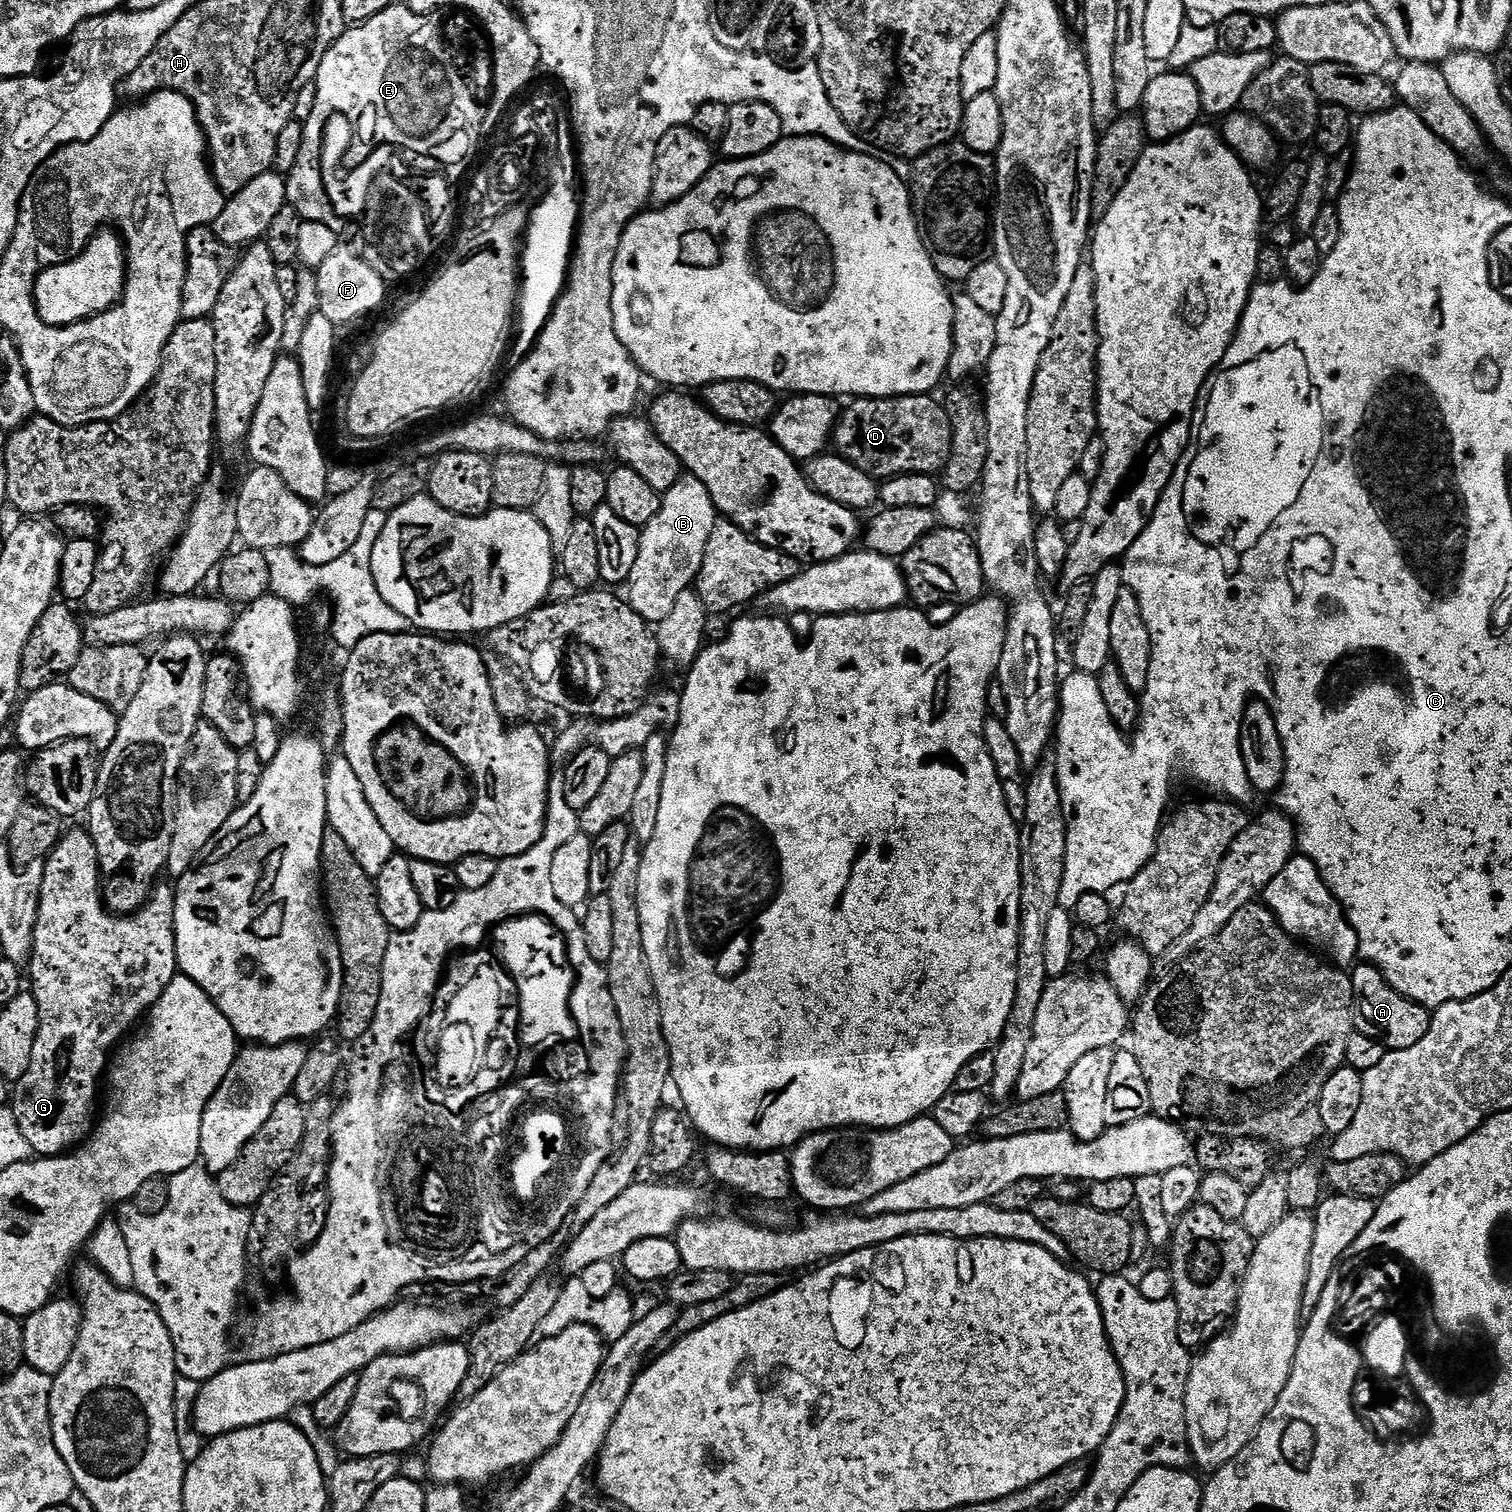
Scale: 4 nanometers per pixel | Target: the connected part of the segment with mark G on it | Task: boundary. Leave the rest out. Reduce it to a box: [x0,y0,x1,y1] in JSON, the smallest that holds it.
[10,830,178,1158]

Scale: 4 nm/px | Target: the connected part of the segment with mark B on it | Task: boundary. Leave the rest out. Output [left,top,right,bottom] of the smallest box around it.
[626,475,718,625]

